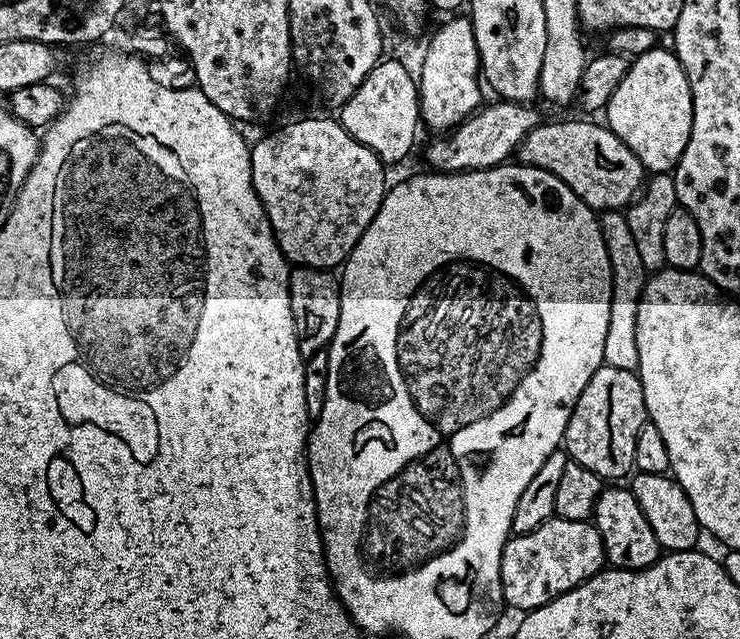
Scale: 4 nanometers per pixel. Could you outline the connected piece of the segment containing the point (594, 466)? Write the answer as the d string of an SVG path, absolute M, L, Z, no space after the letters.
M603 363L594 378L586 382L586 390L582 390L570 414L562 444L571 463L594 470L605 481L620 482L636 467L634 445L638 442L638 430L646 423L648 411L639 375L630 370L614 370L614 366Z

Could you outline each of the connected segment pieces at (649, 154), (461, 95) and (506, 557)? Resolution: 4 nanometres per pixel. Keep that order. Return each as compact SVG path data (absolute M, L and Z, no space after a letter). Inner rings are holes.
M651 48L629 63L626 78L610 98L607 127L612 129L652 174L671 173L686 150L692 129L692 95L686 74L675 51Z
M456 18L447 19L450 21L444 23L431 38L418 71L421 123L438 134L454 129L477 111L483 101L479 78L480 56L471 19L452 19Z
M553 518L542 526L530 530L521 536L513 535L502 550L500 573L502 574L502 594L509 609L521 608L527 614L544 604L549 604L556 596L577 588L584 580L595 576L605 567L604 547L595 523L588 520L561 520Z

